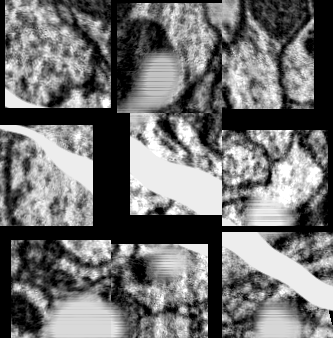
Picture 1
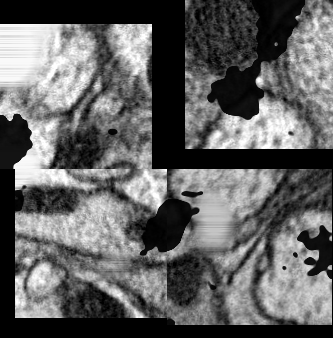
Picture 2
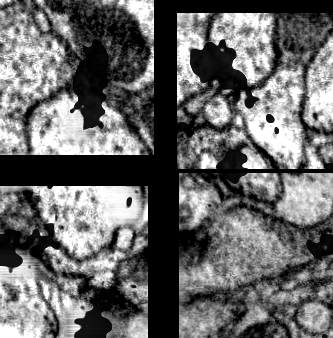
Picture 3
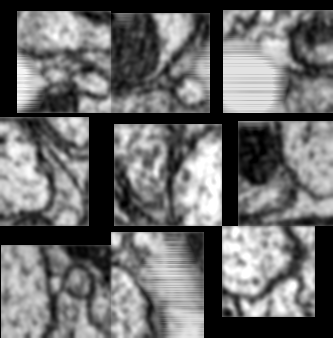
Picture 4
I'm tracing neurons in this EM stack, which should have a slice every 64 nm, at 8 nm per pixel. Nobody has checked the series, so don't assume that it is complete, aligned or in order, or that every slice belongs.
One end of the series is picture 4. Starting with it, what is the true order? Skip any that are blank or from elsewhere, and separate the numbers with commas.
4, 2, 3, 1

